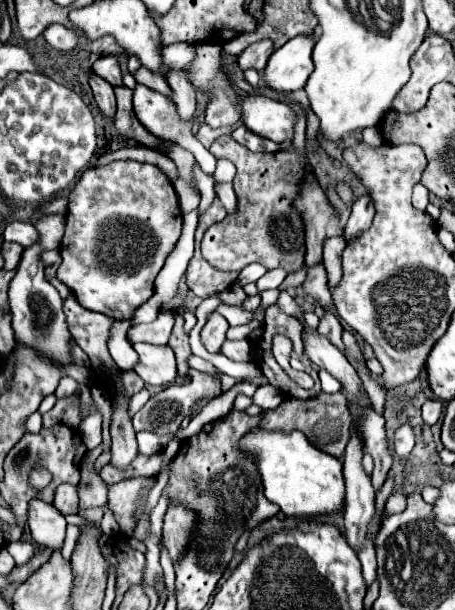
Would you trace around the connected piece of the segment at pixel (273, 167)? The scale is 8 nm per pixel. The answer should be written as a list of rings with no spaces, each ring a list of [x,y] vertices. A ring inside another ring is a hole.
[[[220,136],[210,152],[216,158],[226,158],[236,166],[234,190],[238,196],[236,214],[214,224],[202,238],[202,256],[218,270],[242,270],[246,264],[258,262],[272,268],[294,272],[304,264],[304,228],[298,214],[292,210],[300,180],[306,172],[302,158],[294,146],[274,154],[256,154],[236,144],[230,136]]]

